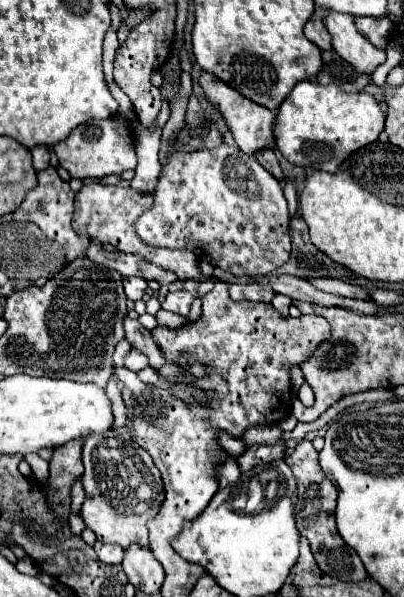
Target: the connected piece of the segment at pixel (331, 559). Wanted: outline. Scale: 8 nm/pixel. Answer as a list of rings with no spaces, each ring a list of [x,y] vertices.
[[[302,439],[292,455],[286,457],[286,463],[290,465],[296,483],[298,483],[298,501],[296,501],[296,527],[298,531],[310,541],[314,559],[318,567],[340,581],[362,581],[368,577],[358,553],[344,543],[344,539],[338,535],[336,521],[334,521],[334,507],[336,507],[336,487],[334,483],[324,475],[324,471],[318,465],[318,451],[312,447],[308,439]]]

